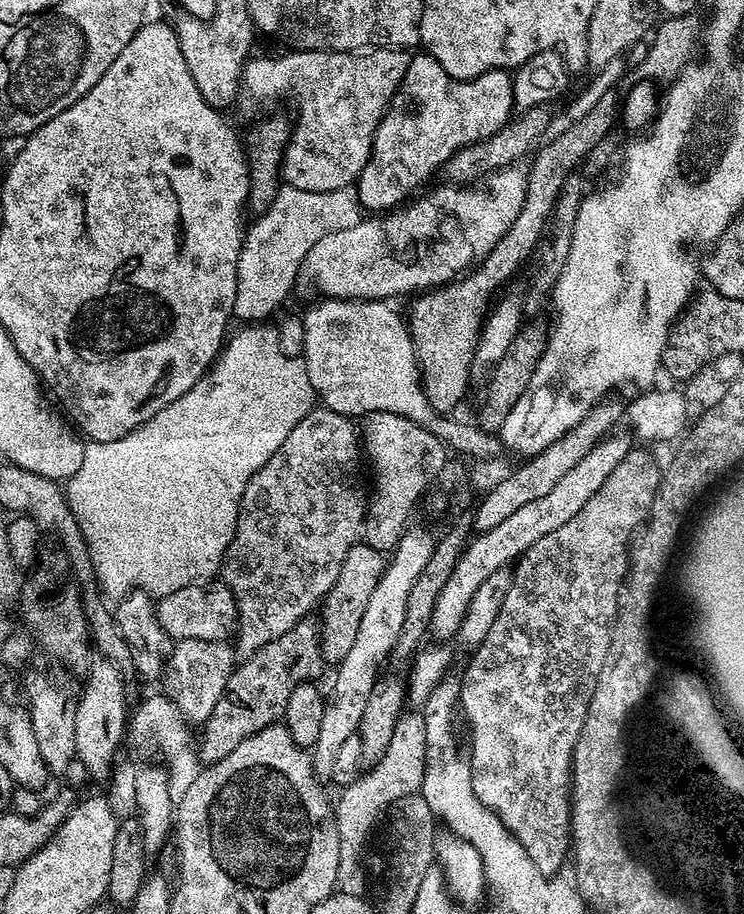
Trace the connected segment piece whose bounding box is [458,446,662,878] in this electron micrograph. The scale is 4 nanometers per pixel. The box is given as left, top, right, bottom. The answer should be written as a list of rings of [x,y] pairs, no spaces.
[[[636,446],[631,452],[626,454],[618,466],[614,466],[614,474],[602,482],[602,490],[566,522],[566,526],[558,526],[554,534],[546,534],[546,538],[538,538],[530,550],[526,550],[515,565],[512,574],[512,585],[506,594],[506,602],[502,602],[502,610],[498,610],[498,618],[494,618],[494,626],[490,626],[490,634],[475,649],[472,661],[468,664],[468,669],[464,672],[464,680],[459,681],[460,699],[458,701],[459,711],[464,712],[466,719],[472,723],[472,756],[470,763],[472,766],[472,785],[474,794],[492,812],[500,815],[500,821],[512,831],[518,838],[518,842],[530,854],[534,866],[542,870],[542,874],[552,878],[557,874],[556,871],[564,864],[564,859],[570,856],[570,825],[572,823],[572,806],[570,803],[570,781],[574,769],[574,753],[576,744],[580,741],[580,731],[584,725],[584,719],[588,713],[588,703],[594,690],[594,680],[596,675],[602,670],[606,662],[606,649],[612,645],[612,611],[615,607],[616,585],[619,584],[621,572],[624,570],[624,556],[630,551],[633,543],[634,534],[632,531],[639,529],[647,521],[648,514],[652,510],[652,503],[656,497],[656,492],[660,488],[660,477],[662,468],[656,465],[656,460],[647,452],[647,447]]]

